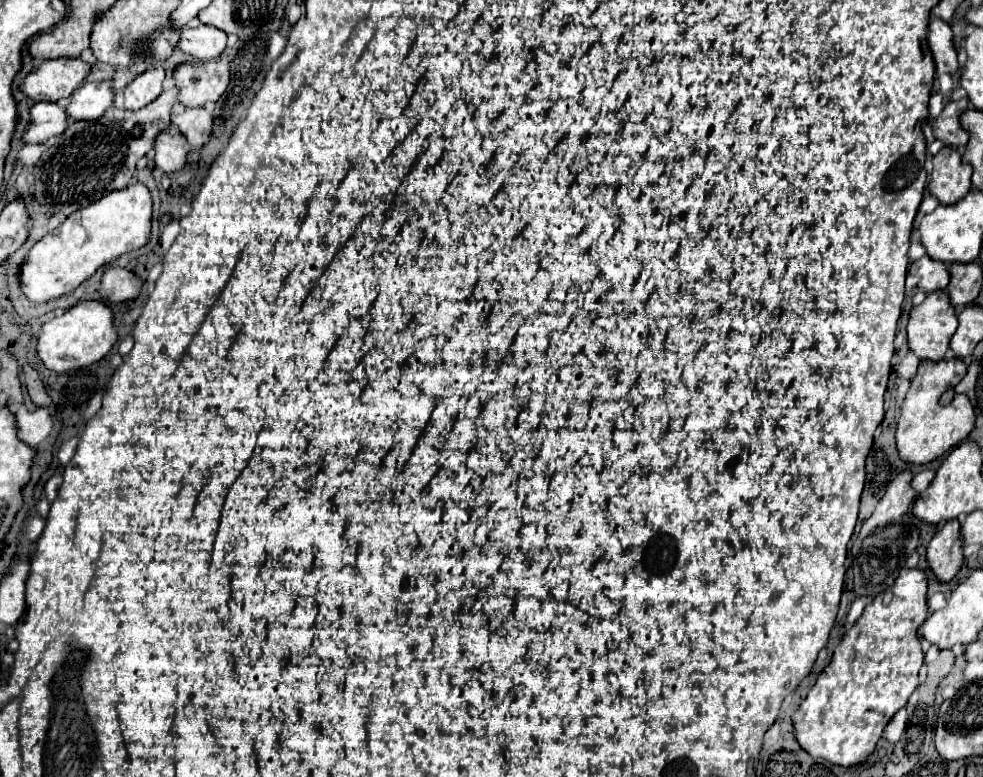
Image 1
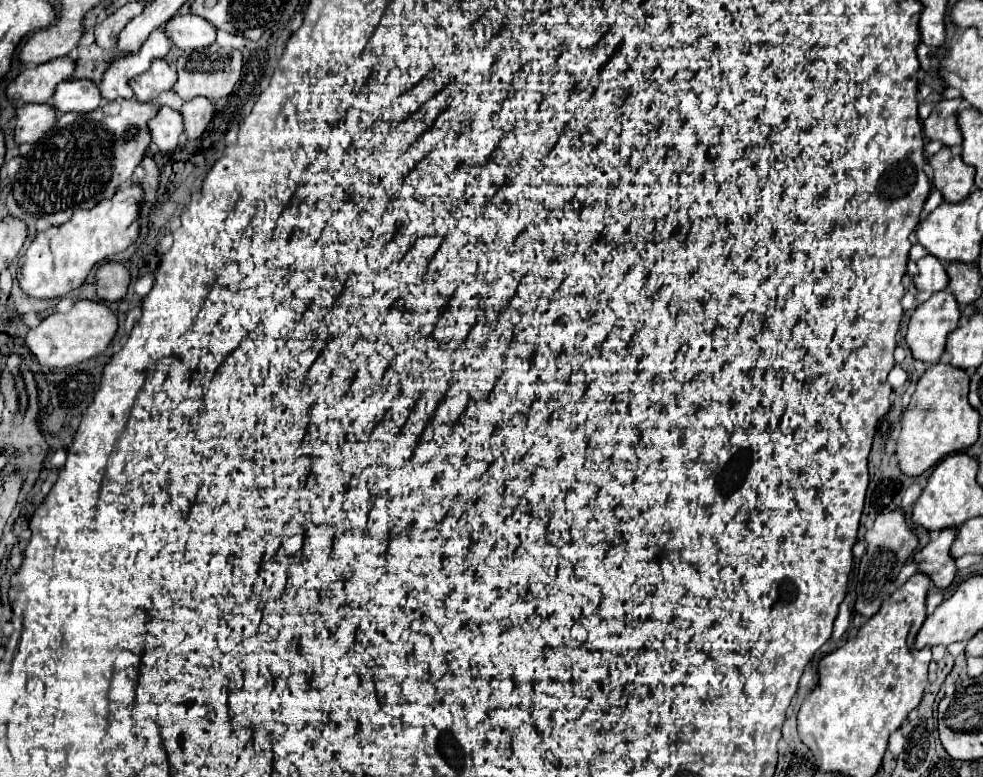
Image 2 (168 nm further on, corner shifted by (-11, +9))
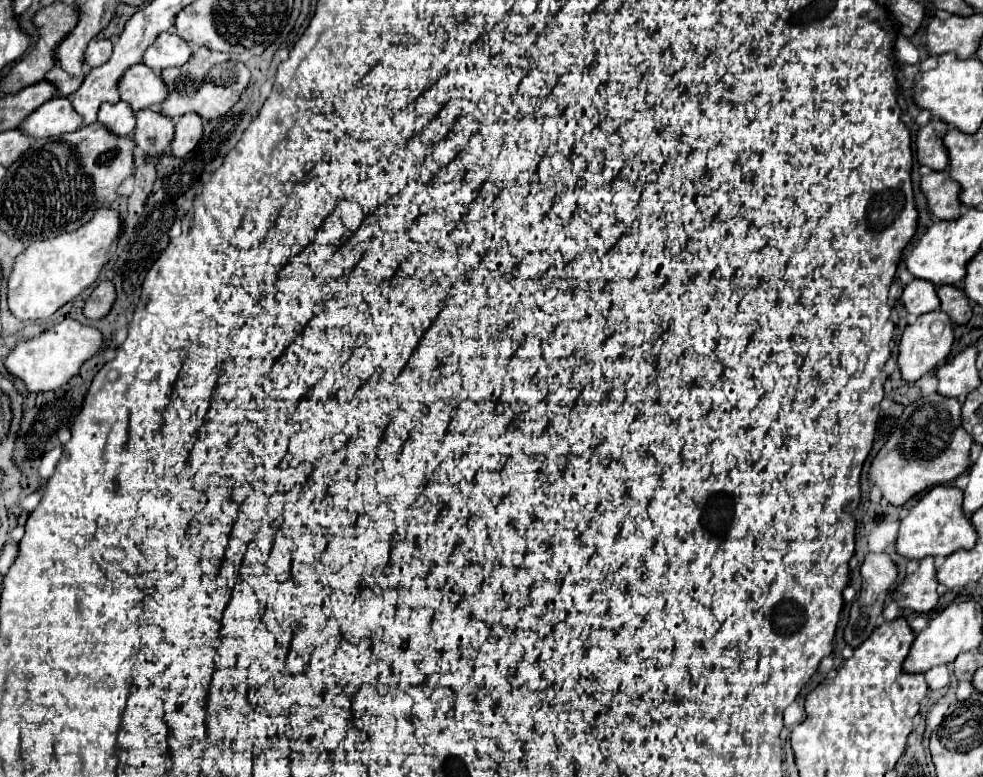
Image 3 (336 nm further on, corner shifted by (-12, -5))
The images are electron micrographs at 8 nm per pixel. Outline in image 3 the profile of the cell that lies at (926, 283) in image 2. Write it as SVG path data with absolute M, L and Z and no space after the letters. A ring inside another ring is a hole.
M914 279L912 283L908 283L900 301L910 315L924 315L940 309L940 299L936 299L936 287L932 287L932 283L924 283L924 279Z

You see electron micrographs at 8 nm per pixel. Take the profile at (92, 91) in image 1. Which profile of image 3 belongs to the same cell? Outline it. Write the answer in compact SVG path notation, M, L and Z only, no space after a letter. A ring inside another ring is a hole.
M54 97L38 107L22 125L20 131L26 135L40 139L40 137L54 137L62 133L70 133L80 129L84 119L72 111L72 103L68 97Z

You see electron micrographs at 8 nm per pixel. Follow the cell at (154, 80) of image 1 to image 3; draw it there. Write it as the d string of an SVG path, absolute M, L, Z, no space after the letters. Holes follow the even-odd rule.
M144 63L130 67L124 73L124 77L120 79L120 99L126 101L126 103L130 103L134 111L140 111L140 109L156 109L166 97L168 97L166 83L148 65L144 65Z

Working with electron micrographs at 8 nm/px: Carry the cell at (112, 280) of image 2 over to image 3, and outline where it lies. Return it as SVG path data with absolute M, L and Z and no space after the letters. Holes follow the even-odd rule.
M102 281L90 295L90 299L86 299L84 305L84 315L88 319L102 319L106 317L116 301L116 287L112 281Z

